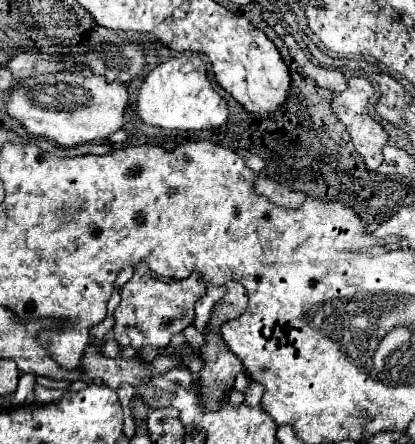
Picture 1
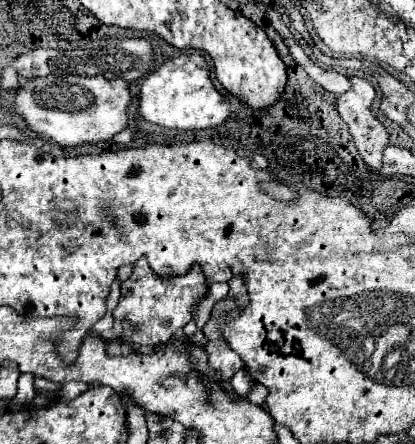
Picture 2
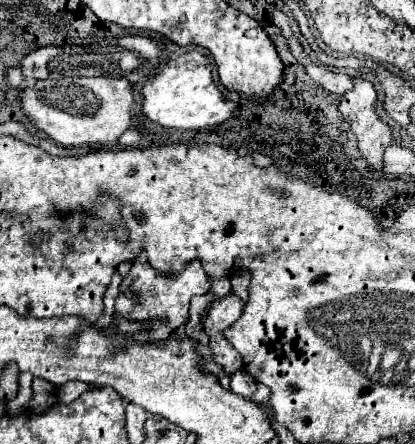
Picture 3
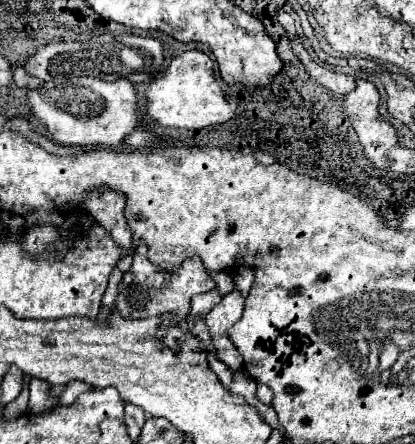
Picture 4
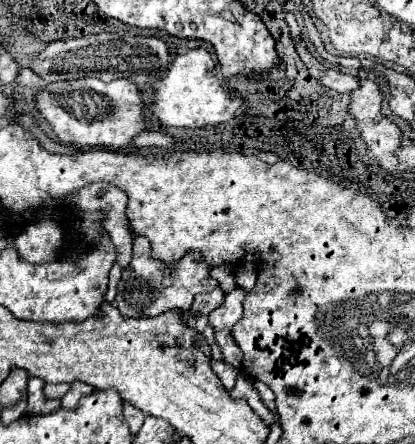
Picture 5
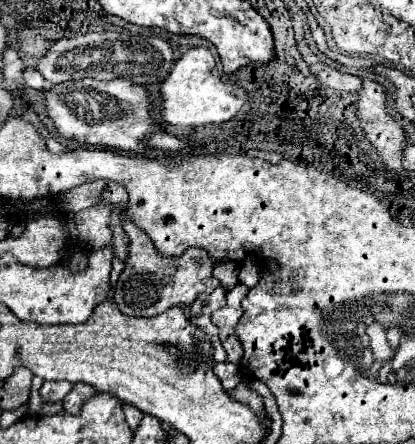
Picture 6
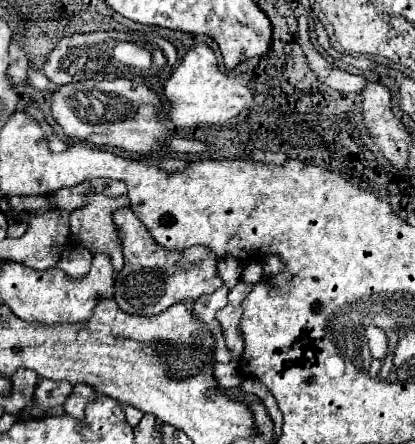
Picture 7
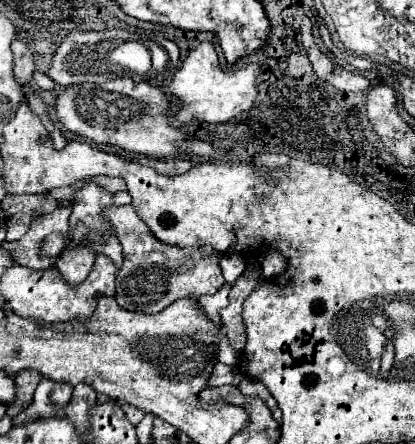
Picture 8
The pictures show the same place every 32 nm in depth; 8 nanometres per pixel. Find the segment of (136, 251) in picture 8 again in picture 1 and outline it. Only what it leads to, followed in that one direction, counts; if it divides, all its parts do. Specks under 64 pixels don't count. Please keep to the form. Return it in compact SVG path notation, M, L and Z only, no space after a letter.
M138 264L134 270L134 278L124 284L120 292L120 306L116 308L116 326L114 338L116 342L126 348L166 348L174 334L186 330L194 318L194 304L200 296L206 294L206 284L192 274L186 280L170 280L158 282L154 274L146 268L146 264Z

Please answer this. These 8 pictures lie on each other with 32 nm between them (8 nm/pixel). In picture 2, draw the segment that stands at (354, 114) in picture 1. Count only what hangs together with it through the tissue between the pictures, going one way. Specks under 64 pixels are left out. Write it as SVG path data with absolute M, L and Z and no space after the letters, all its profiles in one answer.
M356 76L350 78L350 84L352 84L352 88L346 90L344 94L340 94L340 96L336 98L334 106L336 106L336 112L340 114L340 118L348 124L348 130L350 130L350 134L352 134L352 140L354 140L358 152L362 154L364 162L366 162L372 170L378 170L380 164L382 164L382 150L384 150L384 146L388 144L390 134L388 134L388 130L384 128L384 124L378 122L376 116L374 116L372 110L370 110L372 100L374 100L374 96L376 96L372 84L370 84L368 80L364 80L364 78L356 78Z

